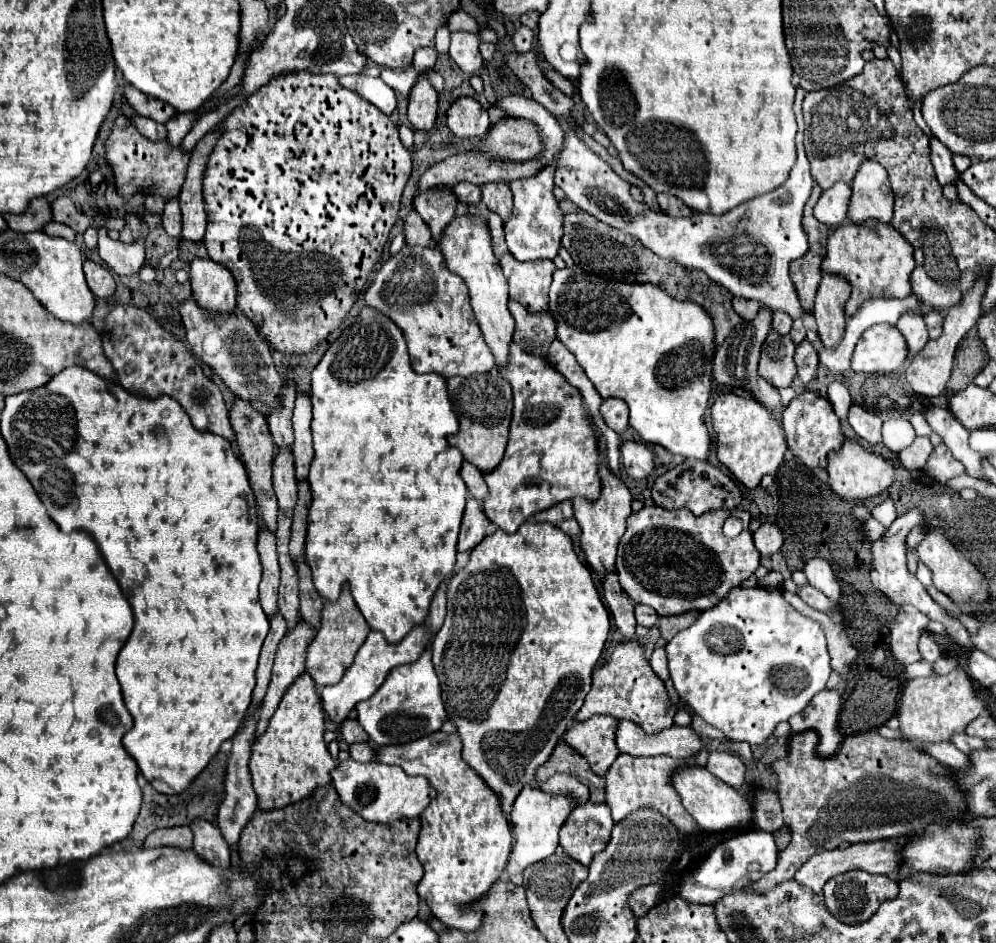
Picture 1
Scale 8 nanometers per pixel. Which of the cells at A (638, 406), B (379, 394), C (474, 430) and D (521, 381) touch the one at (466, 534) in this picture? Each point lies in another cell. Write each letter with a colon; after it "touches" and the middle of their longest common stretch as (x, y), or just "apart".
A: apart
B: touches (461, 523)
C: apart
D: touches (485, 514)

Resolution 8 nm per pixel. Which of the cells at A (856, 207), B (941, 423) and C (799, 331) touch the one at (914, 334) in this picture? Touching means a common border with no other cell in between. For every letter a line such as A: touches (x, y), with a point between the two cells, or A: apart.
A: apart
B: apart
C: apart

